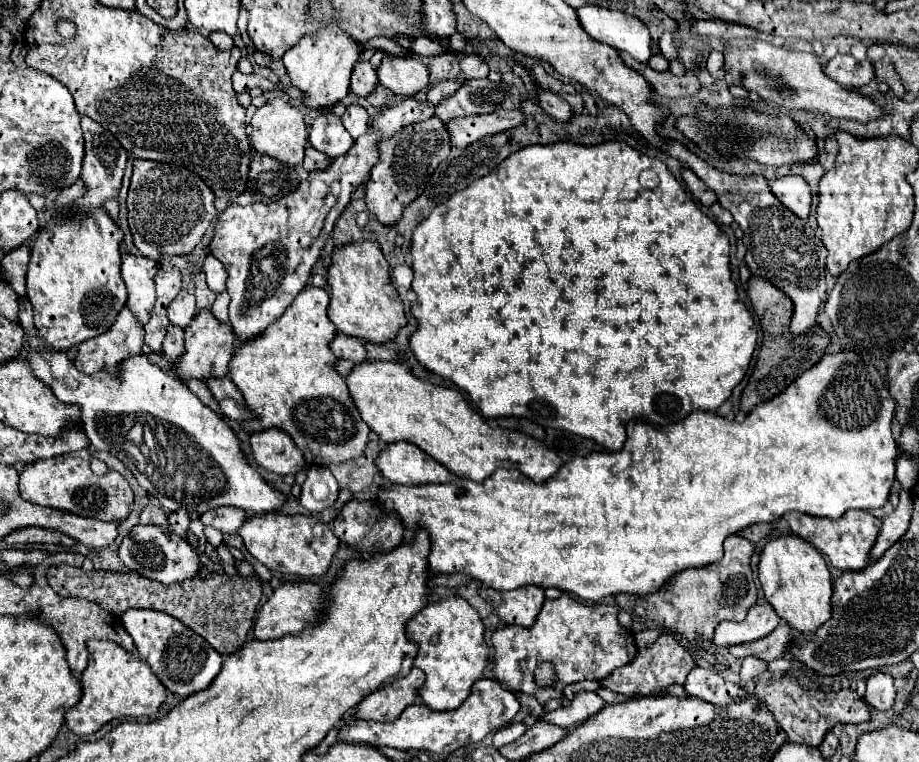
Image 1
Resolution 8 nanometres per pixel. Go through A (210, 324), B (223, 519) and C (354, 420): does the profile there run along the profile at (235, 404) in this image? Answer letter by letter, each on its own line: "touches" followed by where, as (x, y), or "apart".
A: touches (215, 377)
B: apart
C: touches (242, 399)

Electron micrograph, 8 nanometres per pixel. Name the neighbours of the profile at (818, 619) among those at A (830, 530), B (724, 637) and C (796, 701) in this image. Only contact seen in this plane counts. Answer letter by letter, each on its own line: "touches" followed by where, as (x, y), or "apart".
A: touches (812, 545)
B: touches (774, 610)
C: apart

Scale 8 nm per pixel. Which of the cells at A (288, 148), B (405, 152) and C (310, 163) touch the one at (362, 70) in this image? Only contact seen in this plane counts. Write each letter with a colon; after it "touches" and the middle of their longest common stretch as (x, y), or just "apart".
A: apart
B: apart
C: apart

